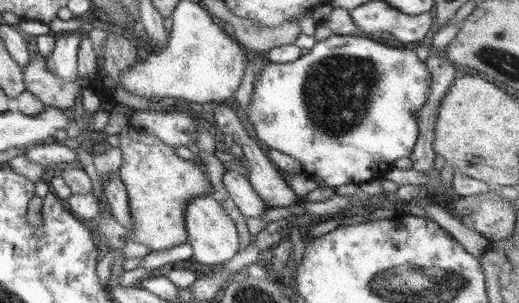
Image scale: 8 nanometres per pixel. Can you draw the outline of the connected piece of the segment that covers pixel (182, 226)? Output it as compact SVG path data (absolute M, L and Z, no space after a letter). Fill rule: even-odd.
M130 114L127 117L129 125L119 133L123 161L117 173L130 199L130 240L145 244L151 252L180 246L188 238L184 206L188 206L192 198L210 193L210 179L200 162L181 158L174 147L152 133L135 128L130 124Z

